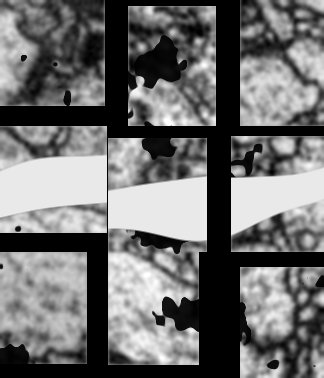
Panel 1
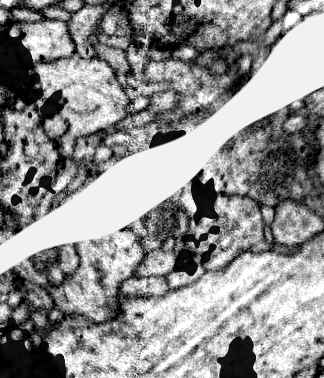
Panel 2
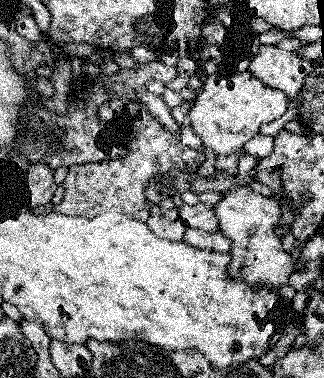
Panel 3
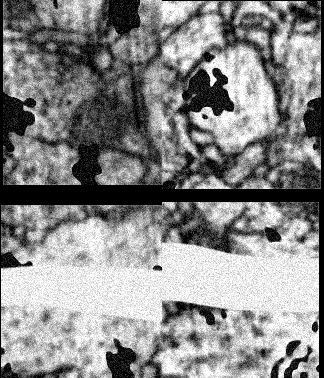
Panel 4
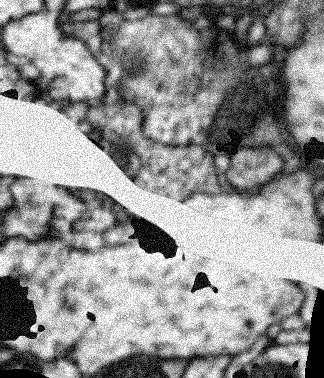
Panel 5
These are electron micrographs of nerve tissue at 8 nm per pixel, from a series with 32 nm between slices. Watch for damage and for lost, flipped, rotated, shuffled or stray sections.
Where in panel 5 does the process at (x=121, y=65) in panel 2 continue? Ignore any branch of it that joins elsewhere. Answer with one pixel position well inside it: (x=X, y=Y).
(x=89, y=30)

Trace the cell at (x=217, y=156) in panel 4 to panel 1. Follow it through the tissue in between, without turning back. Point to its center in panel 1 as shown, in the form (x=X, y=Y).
(x=285, y=145)

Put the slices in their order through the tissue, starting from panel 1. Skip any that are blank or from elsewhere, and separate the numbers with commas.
1, 3, 2, 5, 4

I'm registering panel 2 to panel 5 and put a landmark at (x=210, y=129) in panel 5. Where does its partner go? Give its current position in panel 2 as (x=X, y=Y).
(x=254, y=180)

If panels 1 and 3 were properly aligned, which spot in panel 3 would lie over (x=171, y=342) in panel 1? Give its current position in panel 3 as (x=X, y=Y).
(x=205, y=317)

